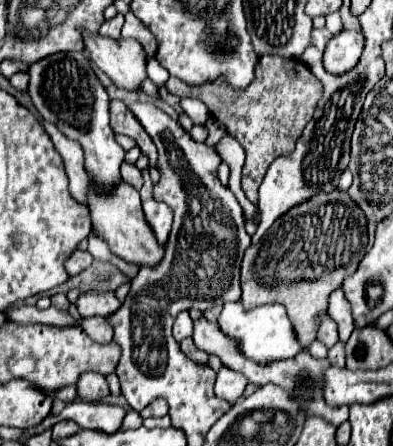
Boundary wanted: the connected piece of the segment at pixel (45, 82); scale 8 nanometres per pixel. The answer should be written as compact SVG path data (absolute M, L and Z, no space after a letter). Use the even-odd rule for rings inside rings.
M62 51L58 55L48 55L38 63L28 67L28 93L40 111L40 115L54 123L66 137L78 141L86 153L86 171L94 183L102 187L112 187L120 181L120 165L124 161L124 149L114 141L114 131L110 129L108 117L108 93L94 75L88 55ZM104 181L112 181L106 185Z

